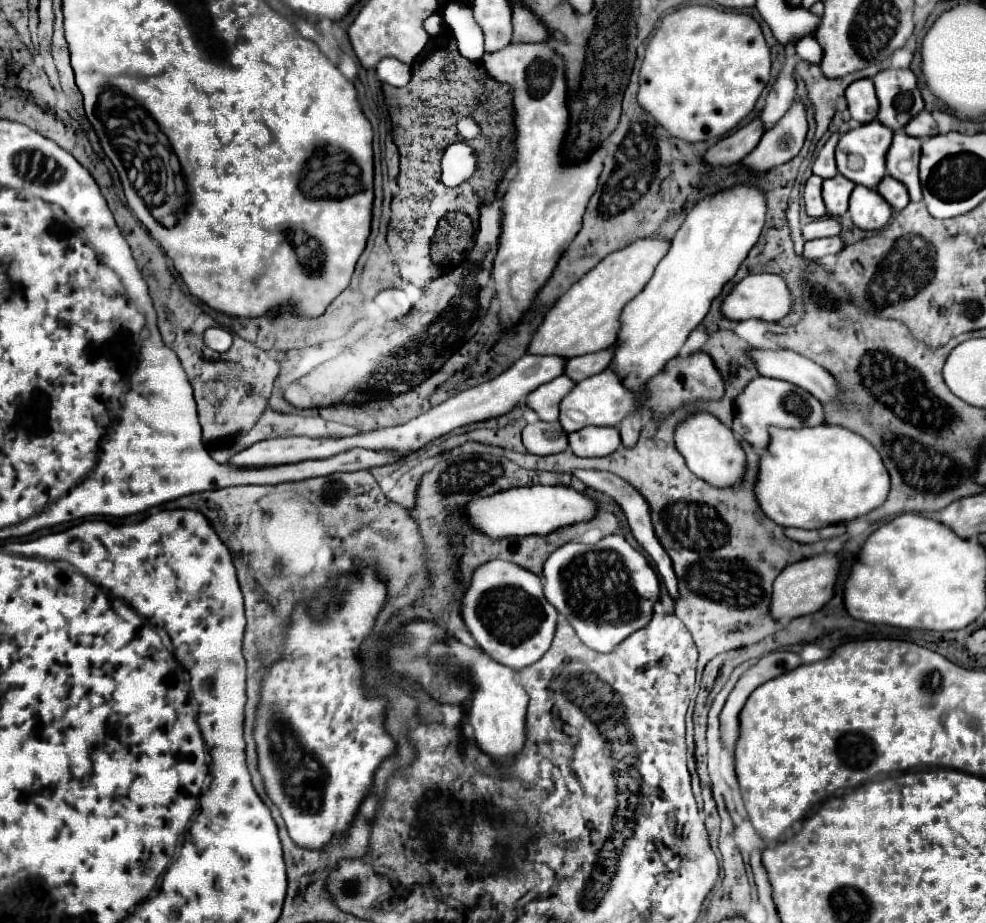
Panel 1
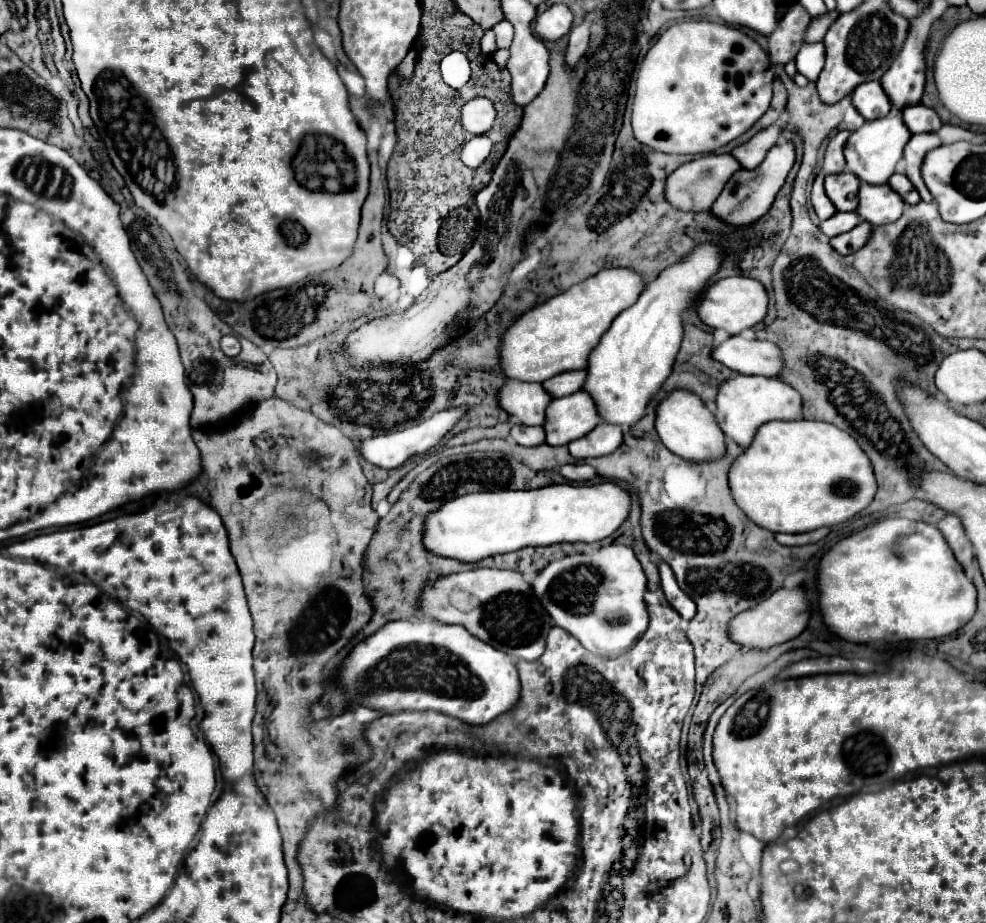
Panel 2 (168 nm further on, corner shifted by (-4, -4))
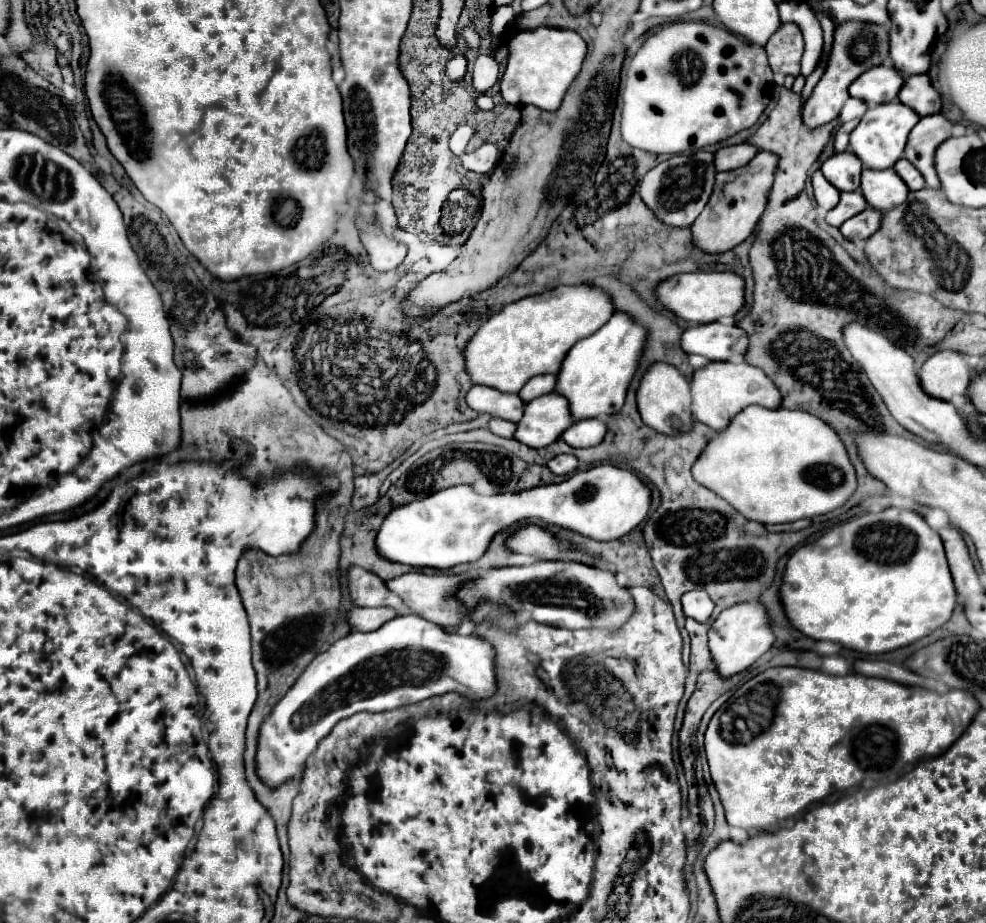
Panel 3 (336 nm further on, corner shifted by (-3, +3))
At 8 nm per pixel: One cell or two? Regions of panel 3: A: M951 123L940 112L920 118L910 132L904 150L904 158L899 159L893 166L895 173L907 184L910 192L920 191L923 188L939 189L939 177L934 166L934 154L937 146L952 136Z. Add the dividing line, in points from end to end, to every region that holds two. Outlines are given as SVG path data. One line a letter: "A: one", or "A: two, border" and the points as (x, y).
A: two, border (903, 158), (906, 158), (914, 166), (924, 180), (926, 187)

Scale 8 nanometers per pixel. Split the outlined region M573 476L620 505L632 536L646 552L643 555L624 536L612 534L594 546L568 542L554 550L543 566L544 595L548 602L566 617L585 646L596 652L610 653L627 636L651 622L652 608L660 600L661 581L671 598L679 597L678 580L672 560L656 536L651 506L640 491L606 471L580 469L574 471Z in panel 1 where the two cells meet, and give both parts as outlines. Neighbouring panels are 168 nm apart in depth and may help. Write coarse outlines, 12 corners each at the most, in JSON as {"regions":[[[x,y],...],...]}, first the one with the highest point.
{"regions":[[[610,472],[573,476],[608,495],[626,515],[671,598],[679,597],[673,563],[658,540],[643,494]],[[618,534],[568,542],[546,599],[610,653],[652,620],[661,579]]]}

